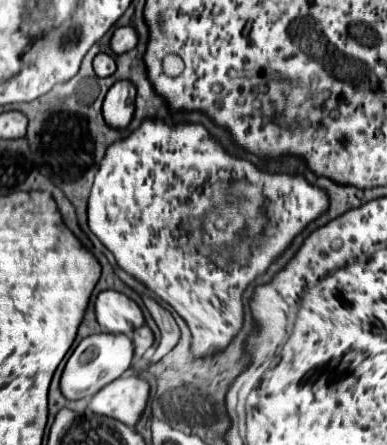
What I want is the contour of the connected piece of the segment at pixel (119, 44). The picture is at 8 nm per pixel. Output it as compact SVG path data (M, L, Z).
M123 26L123 28L117 28L113 32L113 38L111 38L111 48L113 52L117 54L123 54L136 47L138 43L138 37L135 29L132 26Z

